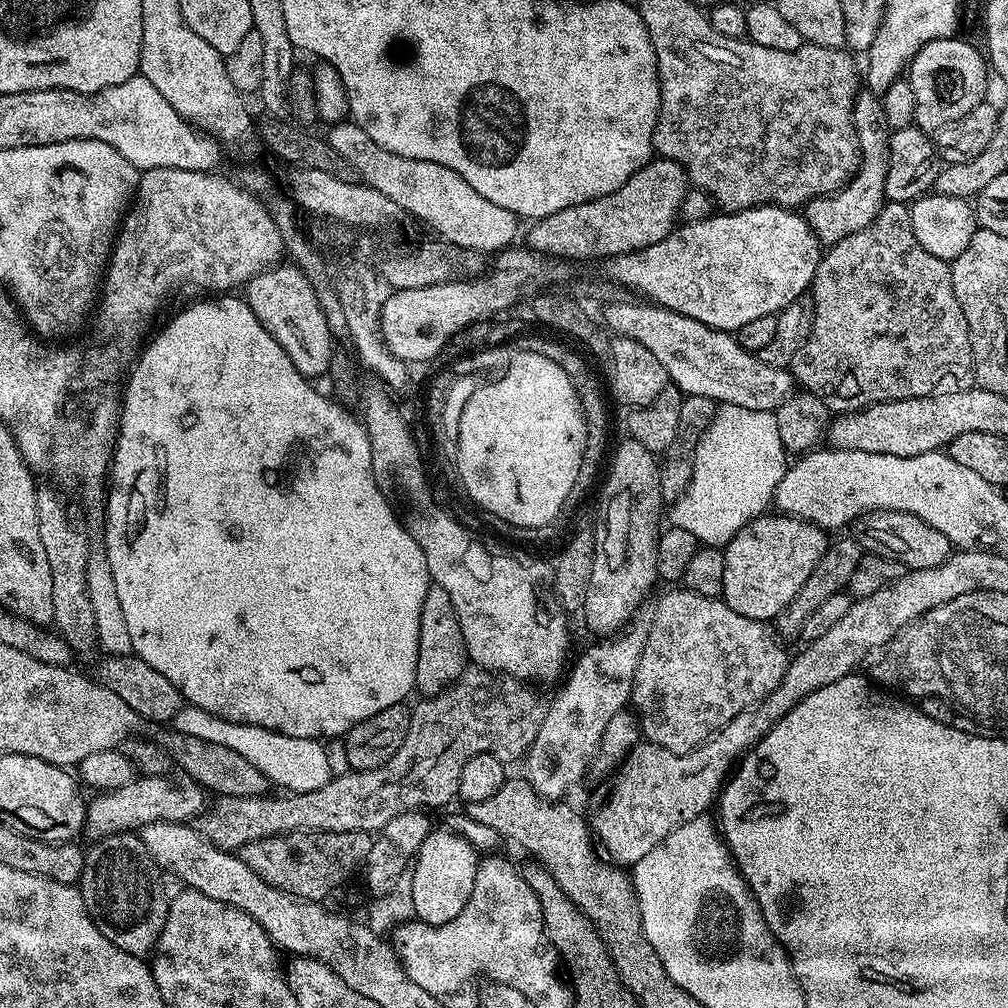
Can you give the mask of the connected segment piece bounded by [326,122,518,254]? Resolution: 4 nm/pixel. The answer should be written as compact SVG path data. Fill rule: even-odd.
M351 122L333 123L326 133L326 139L354 170L358 170L361 181L374 190L386 194L402 210L406 210L413 221L421 220L428 228L433 228L435 235L450 244L466 246L481 254L495 254L511 245L516 236L518 218L502 206L494 206L490 198L482 198L466 178L454 174L438 162L422 162L418 158L402 158L378 146L366 130Z

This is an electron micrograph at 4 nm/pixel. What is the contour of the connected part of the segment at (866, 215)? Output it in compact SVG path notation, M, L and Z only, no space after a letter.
M857 91L852 117L854 118L854 130L858 134L860 167L856 169L851 180L837 192L829 192L825 196L816 196L802 208L804 221L813 228L821 245L824 246L842 242L842 238L847 238L849 234L854 234L858 230L870 226L870 222L874 222L874 218L886 203L884 182L888 169L890 129L886 122L883 99L875 92Z

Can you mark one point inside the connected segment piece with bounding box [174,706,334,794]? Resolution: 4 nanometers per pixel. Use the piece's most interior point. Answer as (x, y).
(295, 764)

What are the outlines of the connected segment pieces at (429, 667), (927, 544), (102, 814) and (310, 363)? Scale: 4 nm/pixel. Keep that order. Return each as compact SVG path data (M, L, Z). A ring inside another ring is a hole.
M429 583L420 615L415 691L421 692L419 695L424 698L436 696L464 673L468 663L468 651L462 638L462 626L458 626L458 614L454 614L454 602L450 602L450 594L446 594L442 586Z
M870 512L856 520L854 529L854 539L860 543L865 553L882 558L894 558L902 562L908 570L930 570L942 566L954 555L953 544L945 534L910 513Z
M141 775L139 778L133 779L132 783L122 786L113 792L103 793L94 804L89 803L86 808L86 828L90 833L93 832L96 838L103 838L113 834L123 833L125 830L132 830L137 826L145 824L157 824L159 820L171 820L173 822L192 822L192 819L199 814L204 808L205 789L201 788L196 781L190 777L181 775L179 777L180 784L176 780L171 780L171 775L162 776L146 776Z
M295 262L277 263L260 272L246 285L246 299L250 310L266 326L266 330L286 350L290 362L298 366L301 374L309 378L323 377L330 366L334 351L332 327L318 302L316 288L308 280L303 269Z

